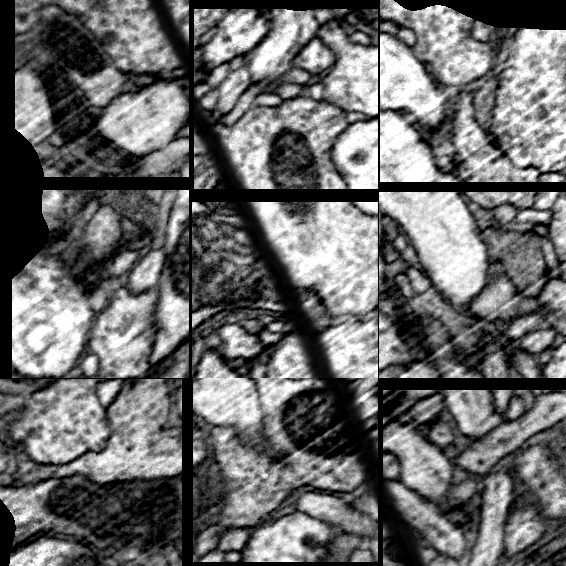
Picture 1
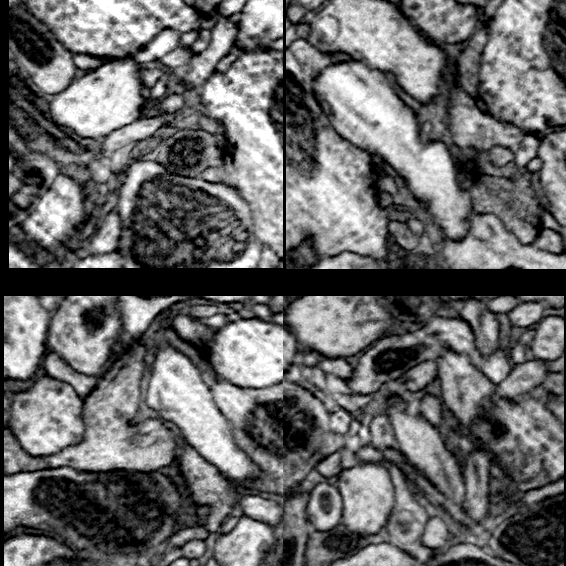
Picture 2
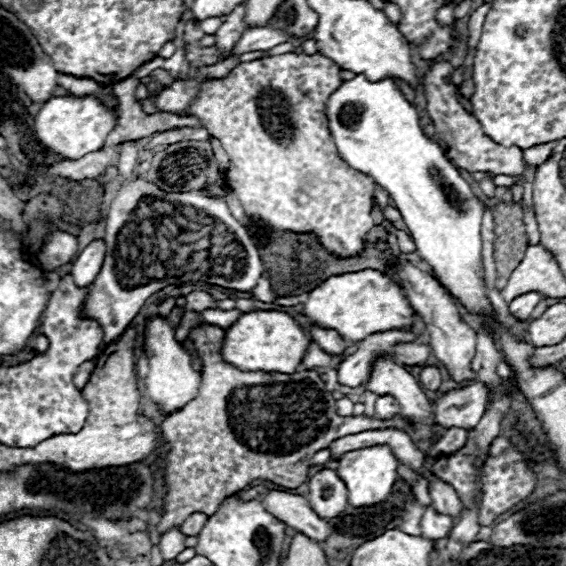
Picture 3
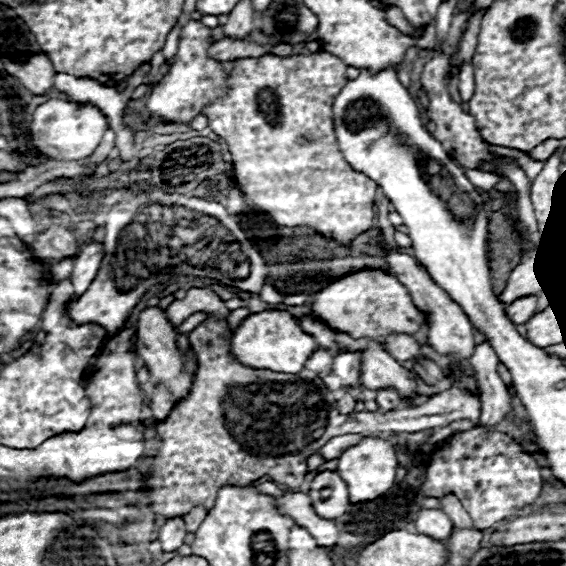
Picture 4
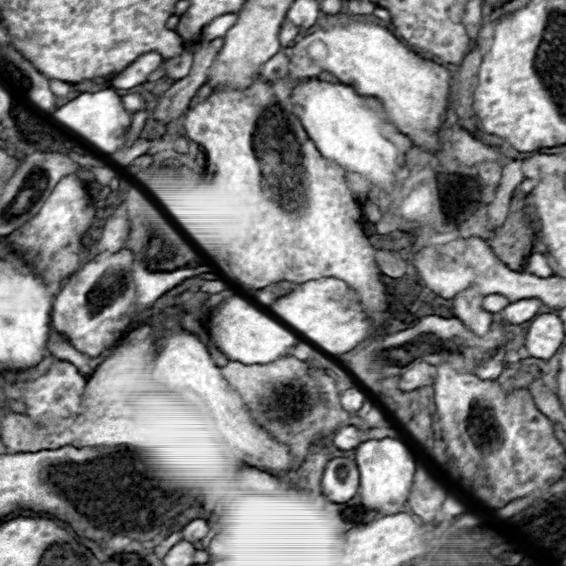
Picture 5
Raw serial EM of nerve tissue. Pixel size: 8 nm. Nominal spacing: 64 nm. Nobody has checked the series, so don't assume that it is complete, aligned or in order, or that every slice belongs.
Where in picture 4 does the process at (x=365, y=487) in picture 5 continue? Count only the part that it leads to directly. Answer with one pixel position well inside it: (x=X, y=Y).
(x=370, y=468)

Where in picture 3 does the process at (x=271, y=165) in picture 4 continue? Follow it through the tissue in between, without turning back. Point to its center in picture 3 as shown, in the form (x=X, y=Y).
(x=270, y=114)

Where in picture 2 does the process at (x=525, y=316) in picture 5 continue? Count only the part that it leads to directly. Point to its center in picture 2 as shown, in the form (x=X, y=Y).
(x=523, y=316)

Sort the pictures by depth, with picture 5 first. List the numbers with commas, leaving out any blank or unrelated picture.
5, 2, 1, 3, 4

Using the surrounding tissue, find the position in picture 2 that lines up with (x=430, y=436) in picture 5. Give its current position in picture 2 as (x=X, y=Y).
(x=443, y=431)

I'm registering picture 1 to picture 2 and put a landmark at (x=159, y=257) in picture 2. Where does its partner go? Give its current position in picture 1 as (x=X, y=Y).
(x=199, y=297)

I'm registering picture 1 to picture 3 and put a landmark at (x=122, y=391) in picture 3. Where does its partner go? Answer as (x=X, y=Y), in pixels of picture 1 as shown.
(x=151, y=408)

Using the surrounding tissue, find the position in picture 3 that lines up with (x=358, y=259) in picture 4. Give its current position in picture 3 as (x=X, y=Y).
(x=358, y=259)

